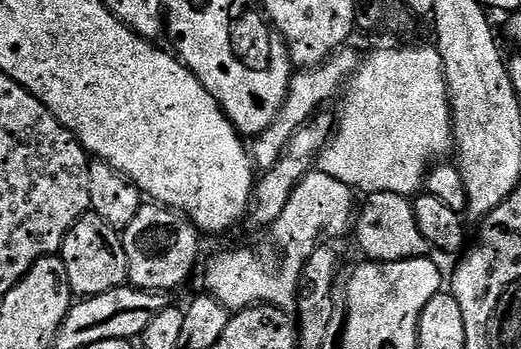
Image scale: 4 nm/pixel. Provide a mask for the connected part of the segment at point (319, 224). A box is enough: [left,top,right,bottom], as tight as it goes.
[205,169,357,313]

